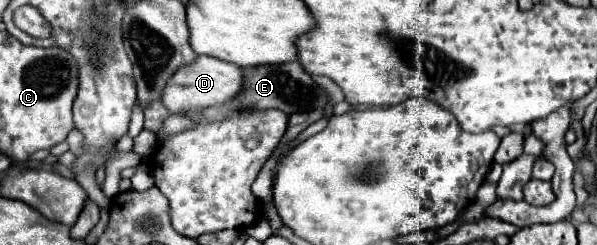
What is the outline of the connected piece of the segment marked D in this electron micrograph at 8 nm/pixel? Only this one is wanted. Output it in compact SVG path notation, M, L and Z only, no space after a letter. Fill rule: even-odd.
M197 56L193 62L183 64L169 78L169 82L163 88L161 100L175 114L183 114L185 110L193 110L193 108L203 110L203 108L209 108L219 102L227 102L233 96L237 96L237 92L241 90L241 82L243 82L243 72L235 64L221 62L211 56Z

